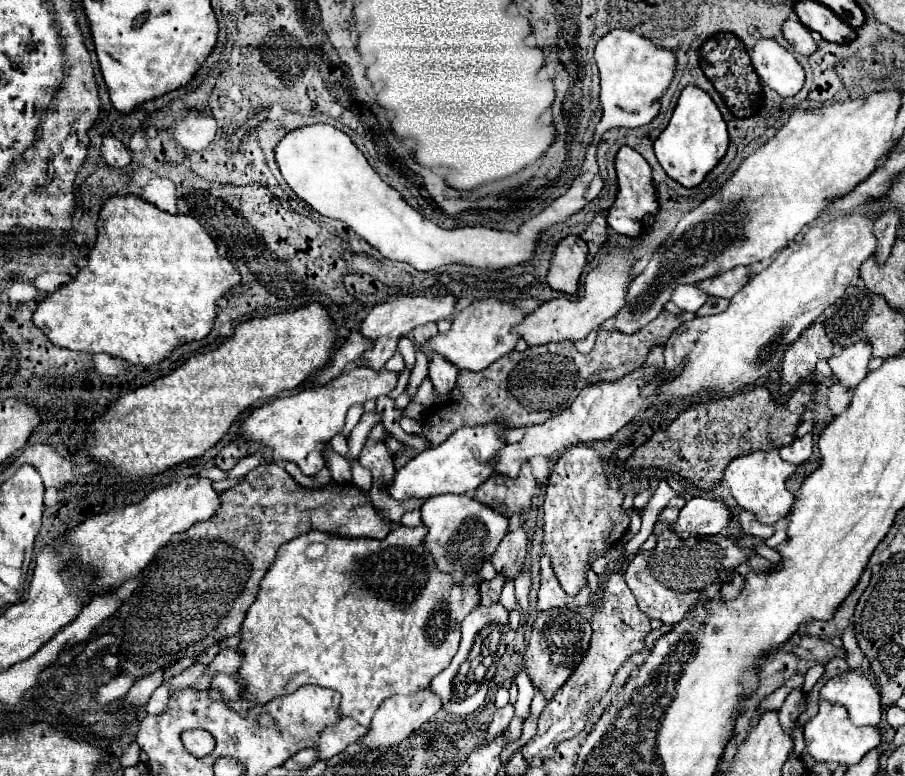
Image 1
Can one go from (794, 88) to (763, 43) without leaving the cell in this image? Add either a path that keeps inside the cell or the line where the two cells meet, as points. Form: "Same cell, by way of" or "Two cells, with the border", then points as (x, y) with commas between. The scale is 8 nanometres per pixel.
Same cell, by way of (779, 66)

